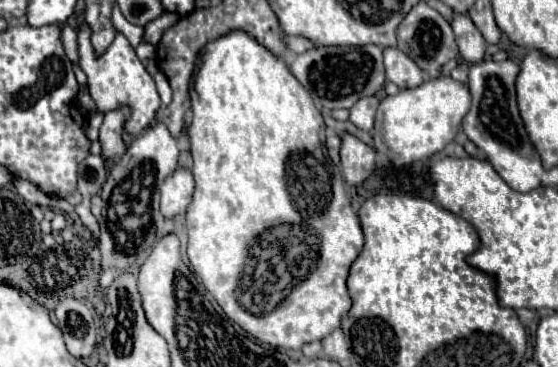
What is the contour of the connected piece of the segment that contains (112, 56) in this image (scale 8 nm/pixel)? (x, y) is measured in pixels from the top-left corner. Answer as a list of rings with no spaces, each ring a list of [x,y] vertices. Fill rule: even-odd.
[[[81,24],[77,30],[77,42],[79,42],[79,66],[87,74],[89,92],[97,102],[97,108],[101,112],[107,112],[119,108],[121,104],[129,104],[131,118],[125,122],[125,130],[129,134],[139,134],[145,126],[153,124],[155,114],[161,106],[159,92],[145,64],[137,58],[135,48],[129,44],[129,40],[123,34],[117,34],[103,54],[95,54],[95,48],[91,44],[91,28],[89,24]]]

